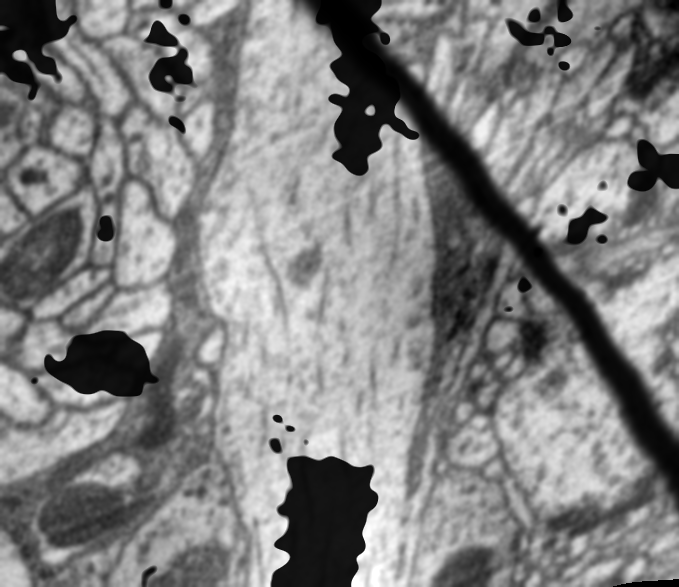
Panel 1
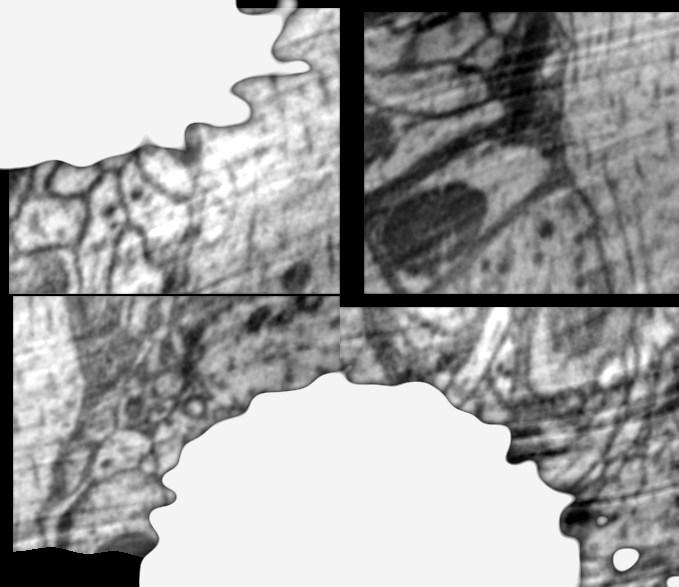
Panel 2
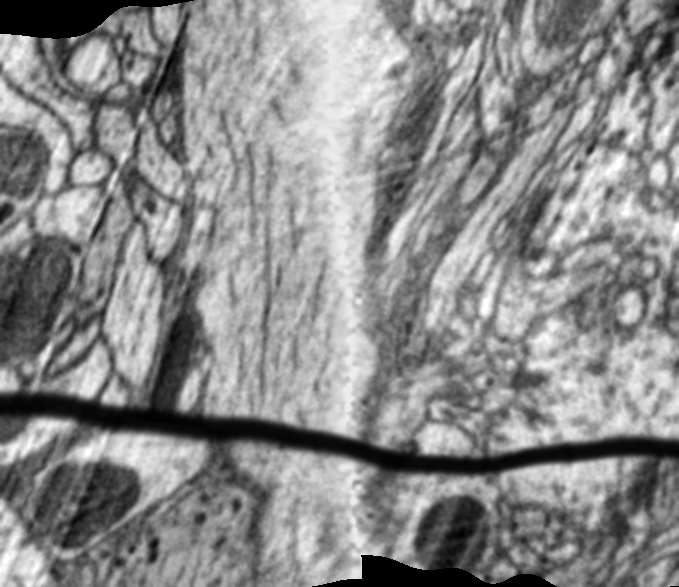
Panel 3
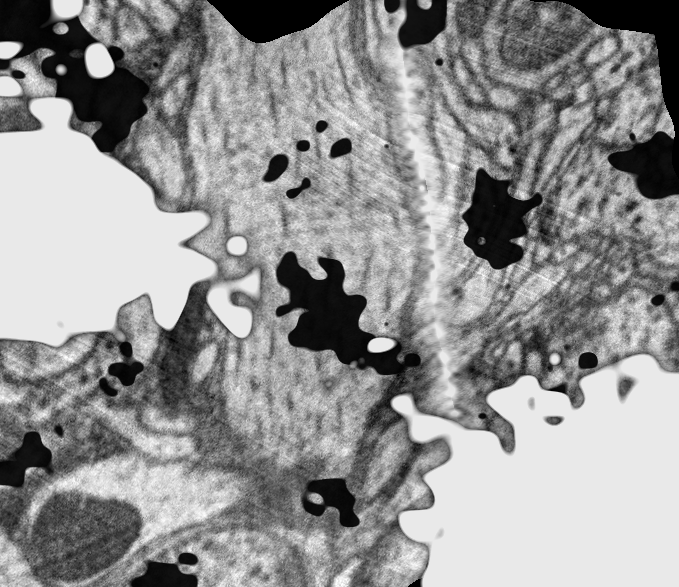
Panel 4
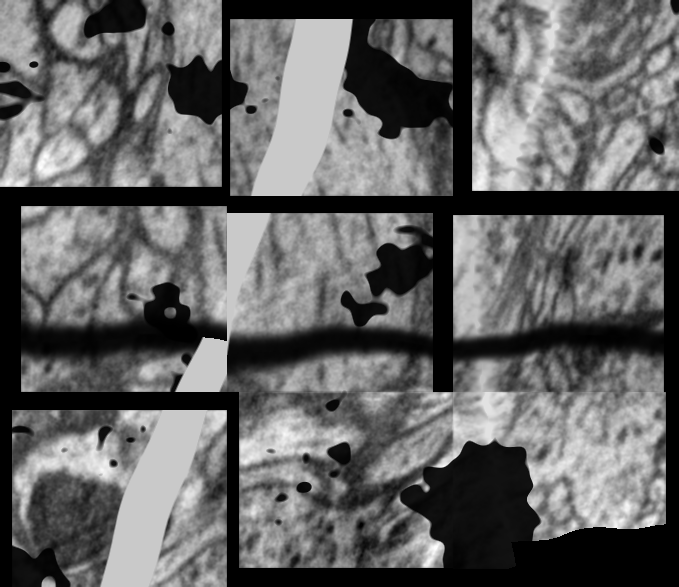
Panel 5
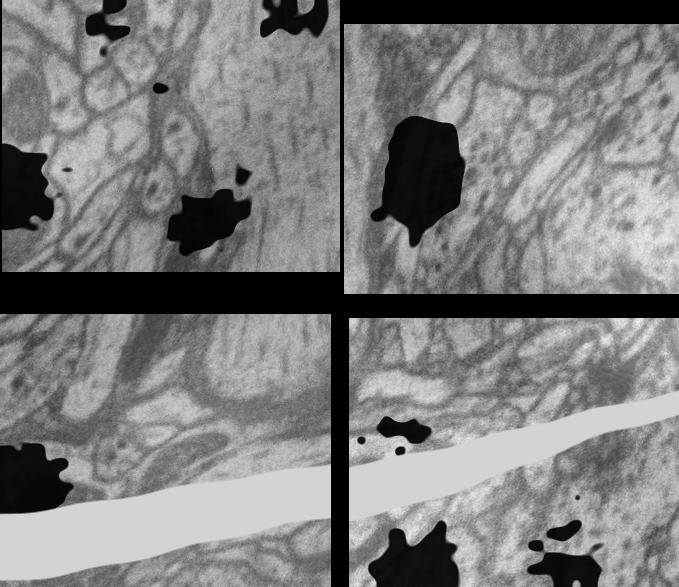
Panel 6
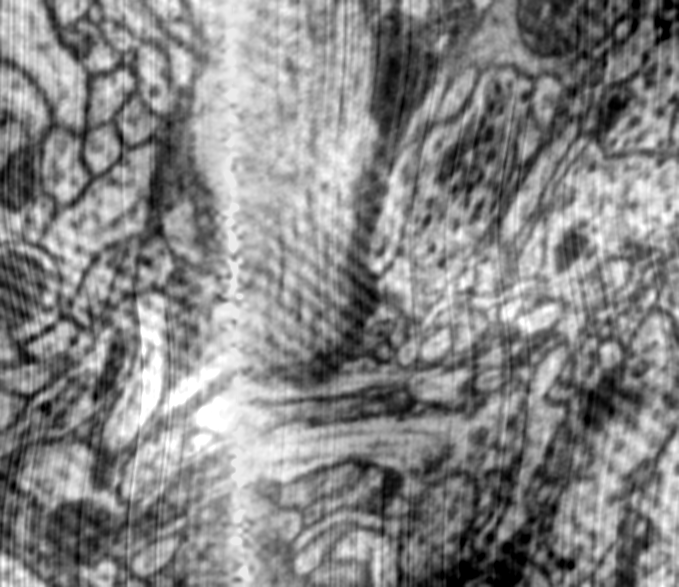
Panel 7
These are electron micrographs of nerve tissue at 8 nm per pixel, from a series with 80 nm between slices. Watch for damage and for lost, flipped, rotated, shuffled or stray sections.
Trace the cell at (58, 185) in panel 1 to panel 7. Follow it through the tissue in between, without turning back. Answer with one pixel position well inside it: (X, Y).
(118, 206)

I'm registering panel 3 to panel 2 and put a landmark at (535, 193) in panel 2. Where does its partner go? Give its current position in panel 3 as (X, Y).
(182, 476)

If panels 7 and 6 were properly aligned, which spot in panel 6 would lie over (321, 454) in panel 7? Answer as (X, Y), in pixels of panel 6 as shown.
(303, 460)

